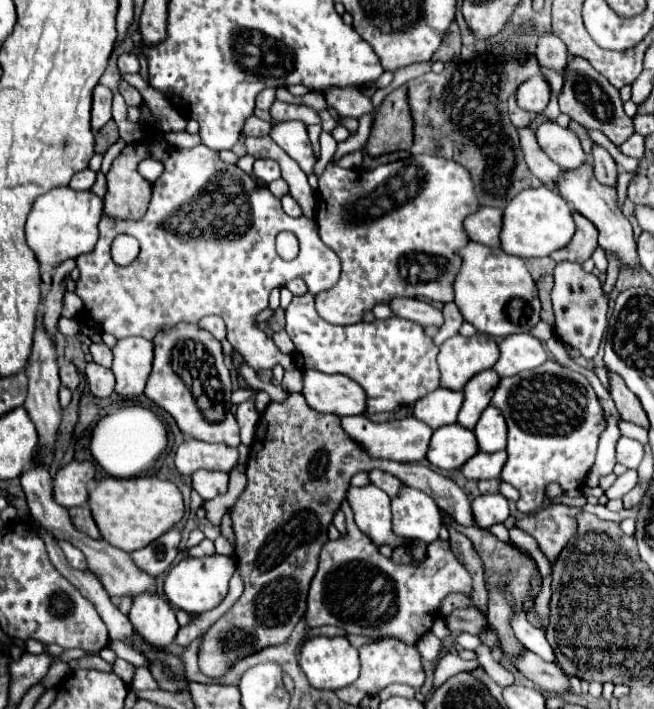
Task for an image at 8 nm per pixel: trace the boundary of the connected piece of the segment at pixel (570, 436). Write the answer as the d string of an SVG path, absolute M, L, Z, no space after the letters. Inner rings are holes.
M545 361L537 369L501 379L491 405L501 409L507 421L507 463L501 479L521 493L521 513L545 507L545 487L549 483L559 483L563 491L579 489L585 483L607 421L593 387L581 373L557 361Z

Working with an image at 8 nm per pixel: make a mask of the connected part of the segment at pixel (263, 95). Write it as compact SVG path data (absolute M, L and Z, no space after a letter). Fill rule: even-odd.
M263 89L263 91L257 95L257 109L269 111L269 107L271 107L273 101L275 101L275 89Z

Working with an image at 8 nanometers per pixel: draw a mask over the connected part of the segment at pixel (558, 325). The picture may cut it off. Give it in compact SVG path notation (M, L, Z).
M557 263L555 267L555 287L551 293L553 311L555 311L555 333L561 341L577 347L583 357L593 359L601 337L607 327L607 297L601 291L601 283L593 273L583 271L579 263Z

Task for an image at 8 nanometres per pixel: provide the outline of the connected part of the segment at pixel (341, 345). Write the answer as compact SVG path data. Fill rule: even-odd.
M313 295L293 297L287 307L287 333L295 343L293 361L297 369L315 369L323 373L341 373L353 379L367 393L367 413L389 413L399 405L413 405L417 399L439 387L437 353L423 333L423 327L407 319L387 319L355 325L331 325L315 311Z

